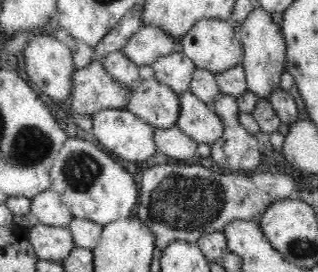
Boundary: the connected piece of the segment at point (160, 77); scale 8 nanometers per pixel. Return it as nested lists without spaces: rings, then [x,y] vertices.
[[[177,50],[169,55],[158,57],[150,63],[155,78],[163,85],[167,85],[175,94],[190,90],[190,82],[196,67],[192,59]]]

